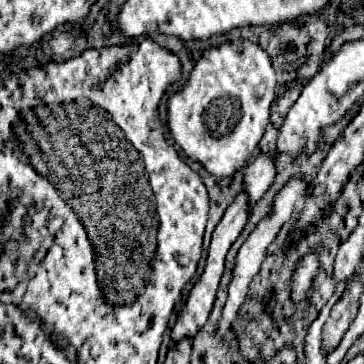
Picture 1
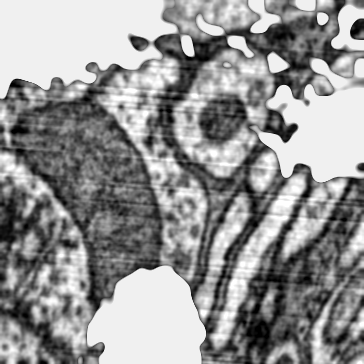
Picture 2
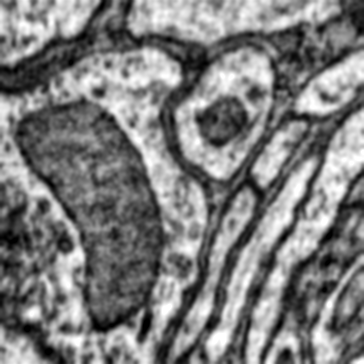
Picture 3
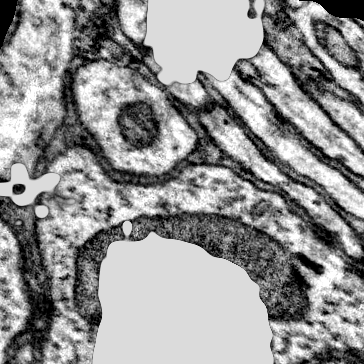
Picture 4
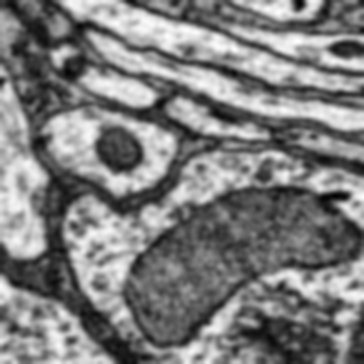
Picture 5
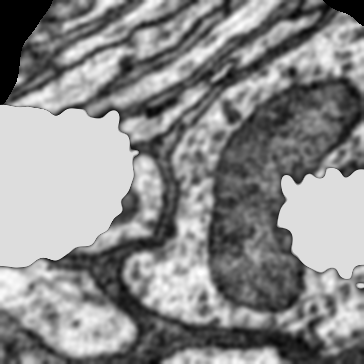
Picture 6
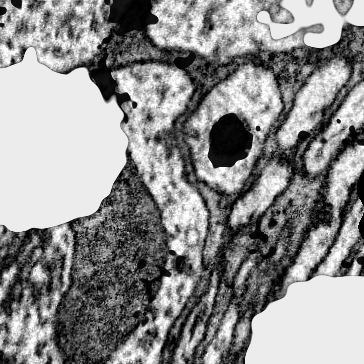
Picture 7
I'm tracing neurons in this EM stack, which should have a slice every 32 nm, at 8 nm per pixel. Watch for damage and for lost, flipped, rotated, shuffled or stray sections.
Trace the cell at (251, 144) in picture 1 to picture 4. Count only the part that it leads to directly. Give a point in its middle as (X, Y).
(140, 131)

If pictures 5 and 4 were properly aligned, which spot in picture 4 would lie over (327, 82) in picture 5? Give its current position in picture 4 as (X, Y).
(357, 161)

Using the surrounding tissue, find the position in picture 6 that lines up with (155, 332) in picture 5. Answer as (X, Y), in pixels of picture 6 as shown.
(273, 303)

